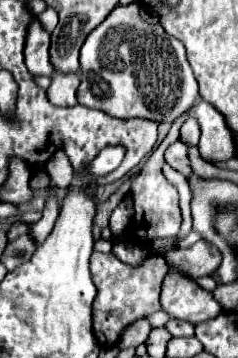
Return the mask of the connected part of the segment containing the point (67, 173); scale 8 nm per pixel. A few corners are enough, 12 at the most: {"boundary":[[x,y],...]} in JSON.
{"boundary":[[58,150],[45,166],[55,186],[67,189],[74,171]]}

